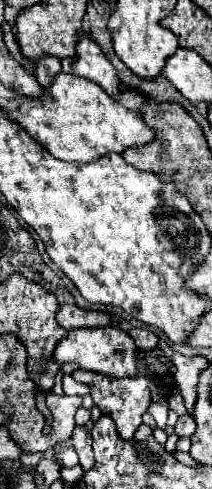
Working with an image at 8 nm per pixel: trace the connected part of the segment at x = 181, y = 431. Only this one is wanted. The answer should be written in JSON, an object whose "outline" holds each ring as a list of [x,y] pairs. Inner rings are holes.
{"outline":[[[186,413],[186,415],[180,415],[178,417],[178,423],[176,423],[176,427],[174,427],[174,433],[178,435],[178,437],[190,437],[190,435],[194,435],[194,431],[196,431],[196,423],[194,423],[194,419]]]}

